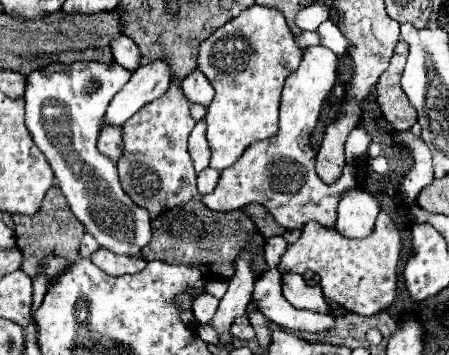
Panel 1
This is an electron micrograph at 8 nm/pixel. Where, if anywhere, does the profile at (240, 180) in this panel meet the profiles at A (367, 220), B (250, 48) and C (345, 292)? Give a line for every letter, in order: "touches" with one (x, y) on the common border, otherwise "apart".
A: touches (338, 203)
B: touches (278, 115)
C: touches (318, 222)

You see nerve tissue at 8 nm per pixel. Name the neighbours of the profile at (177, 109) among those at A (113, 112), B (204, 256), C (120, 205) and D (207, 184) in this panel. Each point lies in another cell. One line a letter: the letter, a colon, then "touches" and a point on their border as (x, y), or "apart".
A: touches (149, 101)
B: touches (174, 205)
C: touches (129, 195)
D: touches (196, 184)

